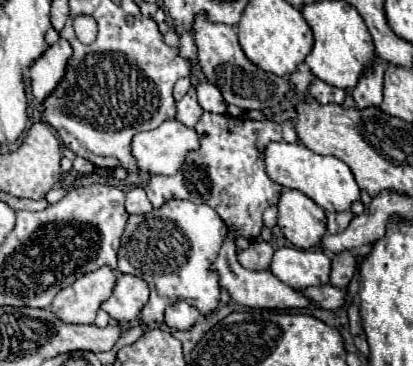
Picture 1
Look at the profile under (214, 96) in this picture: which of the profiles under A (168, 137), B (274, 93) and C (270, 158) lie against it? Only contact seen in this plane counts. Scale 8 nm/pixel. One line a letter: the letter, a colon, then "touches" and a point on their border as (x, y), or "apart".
A: apart
B: touches (218, 88)
C: apart

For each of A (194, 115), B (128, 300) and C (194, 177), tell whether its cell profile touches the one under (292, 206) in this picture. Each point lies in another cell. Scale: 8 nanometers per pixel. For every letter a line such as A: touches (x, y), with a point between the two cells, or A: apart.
A: apart
B: apart
C: touches (279, 196)

